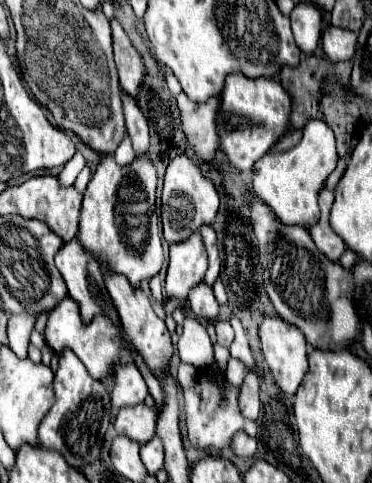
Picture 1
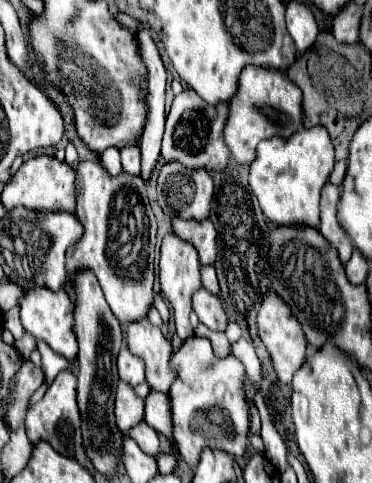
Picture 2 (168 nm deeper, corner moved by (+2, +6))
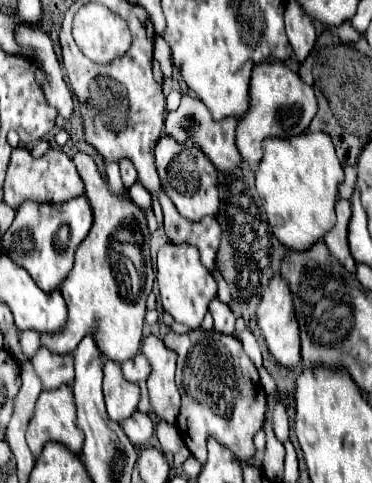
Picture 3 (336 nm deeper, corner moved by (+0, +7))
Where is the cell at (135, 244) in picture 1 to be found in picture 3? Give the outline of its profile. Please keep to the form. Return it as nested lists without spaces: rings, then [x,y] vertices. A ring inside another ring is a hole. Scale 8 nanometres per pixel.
[[[79,152],[73,156],[79,176],[85,182],[85,196],[93,210],[93,226],[87,238],[75,252],[75,264],[61,284],[61,294],[67,300],[69,322],[59,336],[41,336],[41,346],[57,354],[71,354],[81,338],[95,334],[99,350],[115,362],[125,362],[139,352],[139,342],[145,324],[145,302],[153,292],[153,278],[149,276],[143,244],[149,232],[145,212],[133,202],[129,190],[115,196],[109,192],[107,182],[97,172],[95,162]],[[103,328],[103,332],[99,332]]]

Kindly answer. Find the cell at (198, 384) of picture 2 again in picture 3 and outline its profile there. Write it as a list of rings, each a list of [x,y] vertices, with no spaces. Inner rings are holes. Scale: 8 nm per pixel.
[[[193,330],[189,334],[177,334],[177,332],[169,332],[165,336],[165,346],[169,350],[175,350],[179,354],[179,364],[177,364],[177,388],[181,394],[181,410],[177,416],[177,430],[181,434],[181,440],[185,442],[185,446],[191,450],[191,454],[205,464],[207,458],[207,448],[205,442],[209,436],[217,438],[219,444],[227,446],[239,460],[247,460],[255,454],[255,446],[253,446],[253,436],[259,432],[263,418],[265,418],[265,390],[261,386],[259,374],[255,364],[251,362],[251,358],[245,354],[241,342],[235,336],[227,336],[215,330]]]

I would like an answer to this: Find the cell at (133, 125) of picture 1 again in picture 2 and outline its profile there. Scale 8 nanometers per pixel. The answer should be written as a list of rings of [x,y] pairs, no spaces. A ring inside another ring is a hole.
[[[139,145],[121,149],[121,163],[123,163],[123,171],[125,171],[125,173],[129,173],[129,175],[139,175],[139,171],[141,171]]]

